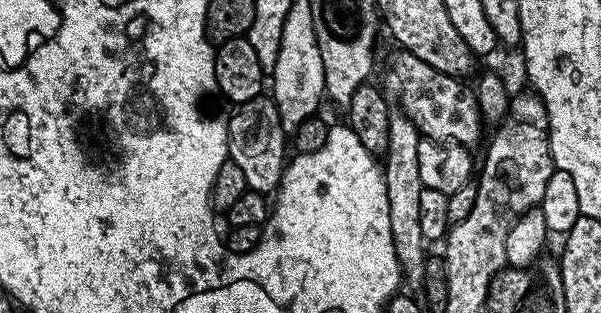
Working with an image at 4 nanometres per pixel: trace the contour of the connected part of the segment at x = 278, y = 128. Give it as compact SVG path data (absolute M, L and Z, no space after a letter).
M260 96L248 102L238 103L239 110L230 115L227 123L227 153L230 161L245 172L245 184L248 190L255 190L264 196L279 186L283 178L283 157L289 150L289 134L281 124L281 116L270 96Z

